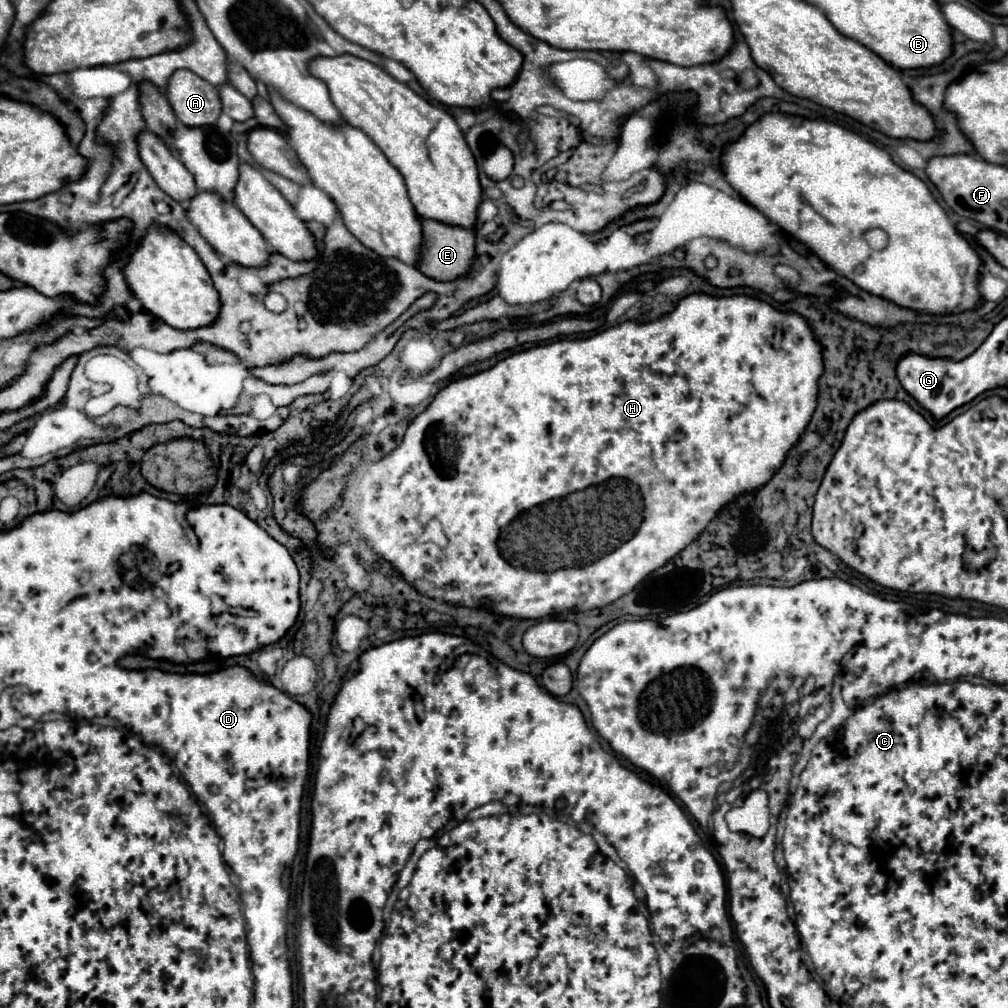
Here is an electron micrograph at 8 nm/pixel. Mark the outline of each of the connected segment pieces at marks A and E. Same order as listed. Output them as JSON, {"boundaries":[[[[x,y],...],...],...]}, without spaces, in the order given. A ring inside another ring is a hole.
{"boundaries":[[[[176,70],[170,76],[166,96],[184,126],[214,124],[220,116],[218,88],[190,70]]],[[[420,218],[422,222],[422,254],[418,260],[418,268],[436,280],[452,280],[468,272],[474,260],[474,230],[462,226],[450,226],[438,220]]]]}

